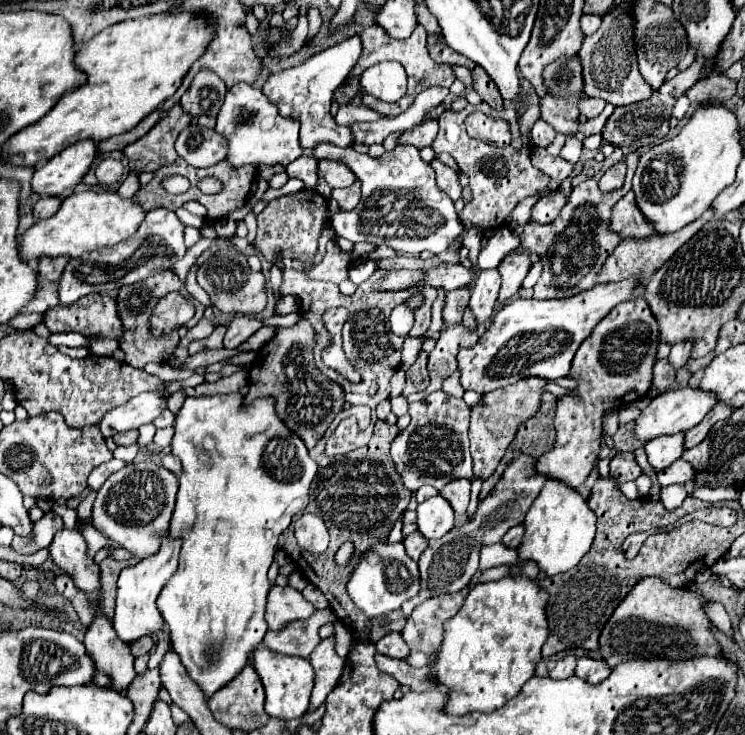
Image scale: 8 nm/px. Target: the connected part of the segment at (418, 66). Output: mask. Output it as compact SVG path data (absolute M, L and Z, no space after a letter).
M380 25L366 27L366 29L362 31L364 51L362 51L360 59L358 59L358 69L360 69L360 71L368 69L370 65L382 63L382 61L400 61L400 63L404 65L406 73L408 73L408 91L406 91L406 95L404 95L400 101L387 103L376 99L376 97L364 97L364 105L366 105L366 107L372 107L372 109L376 109L376 111L380 111L380 113L384 113L384 115L396 117L396 115L400 115L402 111L406 111L406 109L412 105L414 97L416 97L420 91L424 91L424 89L428 89L428 87L432 87L432 85L452 85L452 83L456 81L454 71L452 71L452 65L432 61L432 57L428 55L426 37L428 37L428 35L426 35L426 31L424 31L422 25L418 25L418 27L414 29L414 33L412 33L406 41L398 41L398 39L390 37L390 35L386 33L386 29L382 29Z

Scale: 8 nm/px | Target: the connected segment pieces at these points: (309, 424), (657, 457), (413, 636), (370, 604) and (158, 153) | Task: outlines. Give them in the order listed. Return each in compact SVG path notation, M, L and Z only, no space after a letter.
M304 317L294 327L280 329L264 347L258 349L252 369L248 371L250 391L244 399L244 407L248 407L260 397L272 397L276 401L276 413L282 423L292 433L298 433L308 449L312 449L320 441L346 401L344 389L316 367L314 345L316 333Z
M686 433L656 437L654 441L648 441L644 445L644 451L648 453L648 461L656 471L666 469L684 453L684 435Z
M464 593L432 597L418 605L408 617L402 637L410 647L410 655L406 657L410 667L426 667L434 661L434 653L438 653L438 645L442 643L444 621L452 617L464 603Z
M378 543L374 545L360 561L360 565L354 569L348 581L348 593L356 607L360 607L366 613L366 619L380 619L388 613L400 609L400 605L412 597L416 597L420 591L420 577L418 577L418 565L406 555L402 543Z
M174 105L168 115L150 129L148 135L124 149L124 155L130 161L130 171L140 175L144 171L156 171L164 163L174 163L178 157L174 143L180 131L190 125L190 121L192 117L184 113L180 105Z

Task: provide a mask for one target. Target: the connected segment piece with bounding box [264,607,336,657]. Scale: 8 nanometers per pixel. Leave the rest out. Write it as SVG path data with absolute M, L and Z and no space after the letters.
M330 607L316 611L310 619L304 621L292 621L286 625L286 629L280 629L278 633L268 631L264 637L264 645L276 653L284 655L296 655L296 657L310 657L310 653L320 643L318 629L326 623L334 623L336 615Z

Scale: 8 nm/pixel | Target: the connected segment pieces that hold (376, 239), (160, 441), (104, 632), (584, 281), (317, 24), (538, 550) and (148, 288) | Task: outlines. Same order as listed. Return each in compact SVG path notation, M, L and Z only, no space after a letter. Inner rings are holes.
M322 143L314 149L314 157L346 163L362 183L362 199L348 213L340 211L334 199L328 199L332 229L352 243L370 241L374 245L388 245L398 253L418 255L420 251L430 251L438 255L444 251L444 243L460 235L462 225L454 203L436 187L432 165L422 161L420 149L414 149L414 145L398 145L398 149L372 159L366 153L356 153L352 147L340 149Z
M172 426L163 429L157 429L154 435L154 443L164 448L170 445L173 435L174 435L174 428Z
M96 615L86 631L84 645L96 665L96 671L112 679L110 687L116 691L126 691L136 677L134 655L124 641L118 641L116 631L106 617Z
M614 149L610 157L604 159L604 167L608 169L616 161L624 161L628 165L626 181L624 187L602 195L598 191L598 181L604 171L592 175L590 179L582 181L578 187L572 189L572 195L568 197L568 203L564 205L562 213L558 219L550 225L536 225L536 223L526 223L526 225L516 225L512 227L514 233L522 233L522 245L518 251L536 255L544 263L544 271L548 271L548 291L534 291L534 299L560 299L560 297L572 297L576 293L582 293L590 289L598 281L598 273L602 271L608 255L618 247L618 237L610 233L610 209L616 205L616 201L626 195L632 189L632 177L638 165L638 151L632 153L622 153L622 149ZM548 263L548 269L546 269Z
M311 6L308 10L308 23L309 31L306 41L312 41L312 39L314 39L314 37L319 32L322 24L321 12L315 6Z
M548 479L532 503L524 527L526 537L518 547L520 559L532 559L548 575L556 575L578 565L582 555L588 553L596 533L596 517L594 511L586 505L586 499L576 489L570 489L570 485L558 479Z
M162 271L154 277L148 277L146 281L140 281L140 283L134 283L134 285L122 285L120 293L118 293L118 317L122 319L122 337L118 339L118 345L120 349L126 353L126 363L132 365L132 367L138 367L142 369L146 363L154 361L154 363L168 363L176 351L176 347L180 345L180 337L178 337L178 331L172 331L172 333L164 333L164 335L154 335L154 331L150 329L150 315L154 311L154 307L158 305L158 299L168 295L170 291L178 291L182 293L186 299L192 301L192 305L196 307L196 315L194 319L188 323L188 327L196 325L202 317L202 311L204 311L204 305L198 303L196 299L192 299L188 295L188 291L184 289L184 283L178 279L178 275L174 271Z

